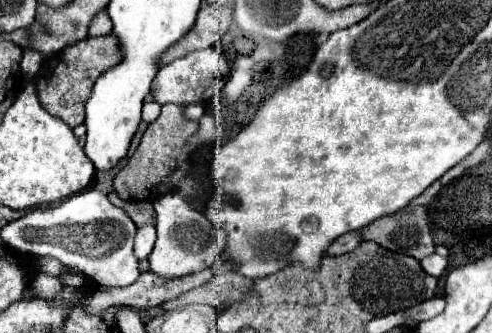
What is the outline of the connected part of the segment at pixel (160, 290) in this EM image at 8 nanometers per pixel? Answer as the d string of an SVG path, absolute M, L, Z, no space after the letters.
M205 269L203 273L193 273L191 277L183 277L177 281L163 281L161 277L155 277L151 271L141 273L139 279L129 287L99 287L95 295L87 303L89 313L103 313L111 305L129 305L137 309L149 309L149 307L161 307L165 301L177 299L179 295L201 287L213 277L211 269Z

